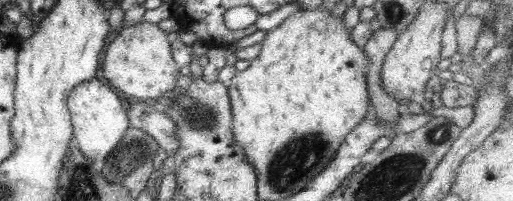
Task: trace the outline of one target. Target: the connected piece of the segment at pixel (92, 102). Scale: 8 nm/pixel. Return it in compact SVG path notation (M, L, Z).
M97 78L84 82L79 86L74 86L73 90L69 93L67 99L67 106L71 115L71 126L73 126L73 141L76 147L87 157L89 160L95 160L92 166L99 166L104 160L120 145L123 134L130 128L128 114L121 105L121 94L113 89L106 82L102 82Z

